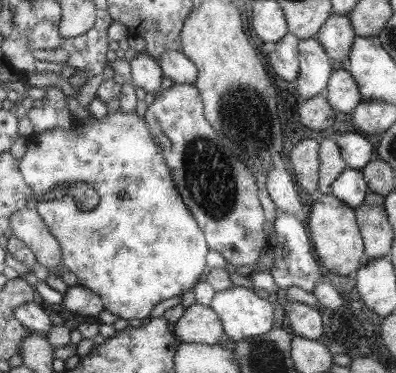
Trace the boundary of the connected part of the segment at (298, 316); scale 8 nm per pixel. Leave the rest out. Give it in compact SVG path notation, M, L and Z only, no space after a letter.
M289 300L282 307L289 319L291 329L294 330L293 334L299 334L301 337L312 340L318 340L324 335L325 326L322 322L321 310Z

